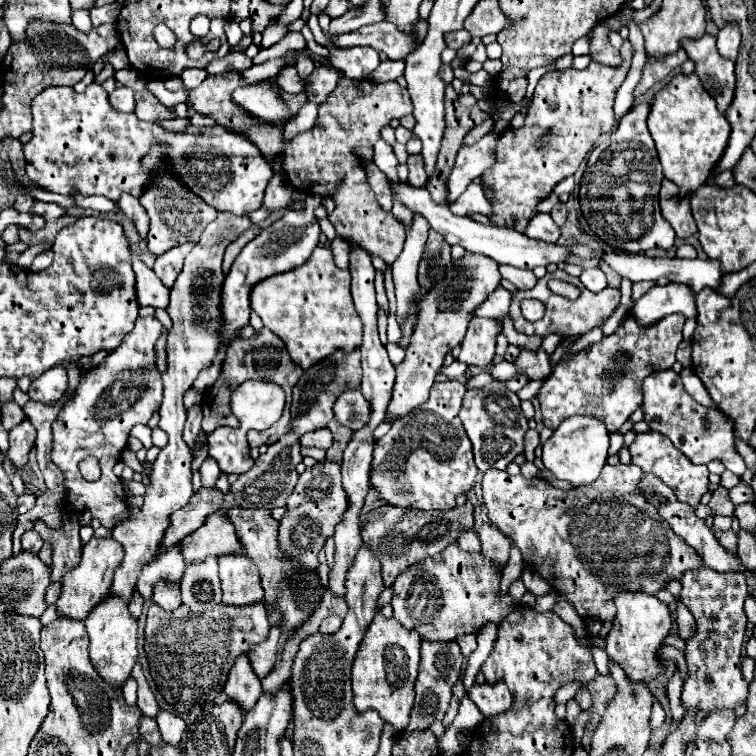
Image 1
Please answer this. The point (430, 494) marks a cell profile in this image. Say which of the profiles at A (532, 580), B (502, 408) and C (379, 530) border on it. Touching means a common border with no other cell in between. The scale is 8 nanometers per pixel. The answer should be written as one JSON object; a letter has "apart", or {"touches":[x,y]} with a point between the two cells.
{"A":"apart","B":{"touches":[466,432]},"C":{"touches":[418,508]}}

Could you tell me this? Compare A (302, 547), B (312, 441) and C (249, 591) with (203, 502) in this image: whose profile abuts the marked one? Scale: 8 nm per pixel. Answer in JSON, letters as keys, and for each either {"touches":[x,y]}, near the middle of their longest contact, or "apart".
{"A":"apart","B":"apart","C":"apart"}

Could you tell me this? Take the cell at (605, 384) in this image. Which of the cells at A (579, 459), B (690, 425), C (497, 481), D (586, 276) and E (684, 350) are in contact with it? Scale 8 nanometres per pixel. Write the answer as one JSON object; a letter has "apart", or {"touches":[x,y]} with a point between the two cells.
{"A":{"touches":[586,415]},"B":{"touches":[647,377]},"C":"apart","D":"apart","E":{"touches":[677,349]}}

